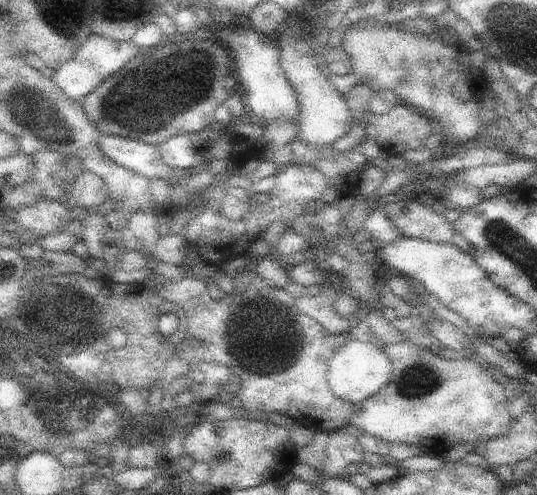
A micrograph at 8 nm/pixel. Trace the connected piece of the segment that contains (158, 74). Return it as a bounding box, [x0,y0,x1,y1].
[82,38,240,147]

